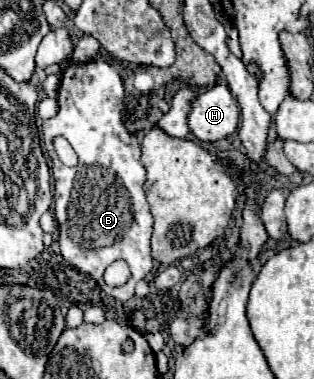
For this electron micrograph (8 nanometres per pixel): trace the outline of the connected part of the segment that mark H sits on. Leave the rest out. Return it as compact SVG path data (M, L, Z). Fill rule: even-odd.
M216 84L212 90L202 92L192 102L192 110L188 116L188 124L190 124L192 134L202 142L216 142L216 140L228 138L230 134L236 132L238 122L240 122L240 106L238 106L238 100L232 96L232 92L226 84Z

